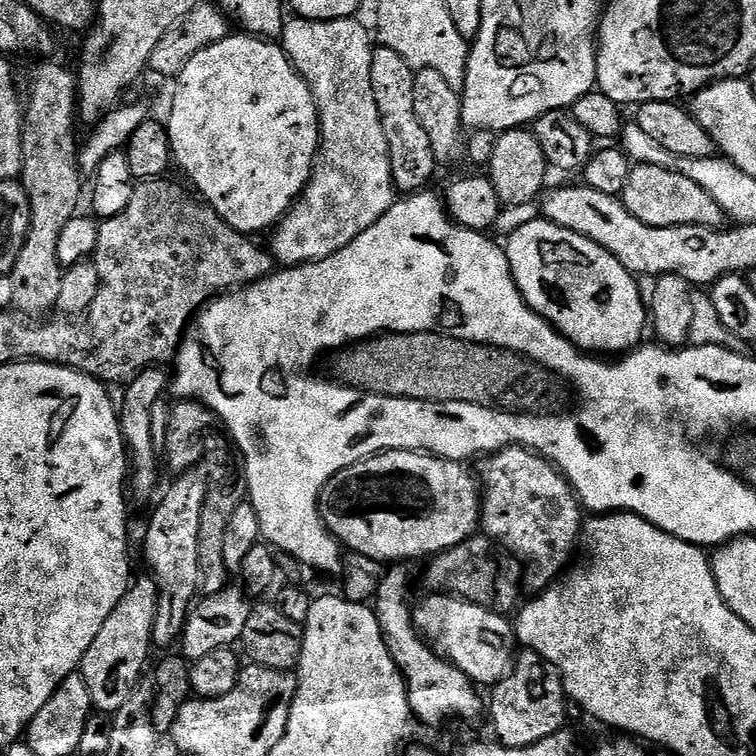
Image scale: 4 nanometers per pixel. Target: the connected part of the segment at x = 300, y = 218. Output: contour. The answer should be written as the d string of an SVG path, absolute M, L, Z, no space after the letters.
M292 18L284 25L282 47L289 62L296 67L297 72L306 82L306 86L310 86L310 94L314 94L314 102L320 115L320 150L316 153L316 165L312 168L312 176L308 179L304 193L296 200L283 220L275 225L274 231L271 233L273 236L270 251L273 261L280 266L295 266L297 264L312 264L315 260L325 260L330 254L334 254L350 242L354 242L354 238L358 238L358 234L370 230L370 226L374 226L374 222L378 222L378 218L382 218L382 214L386 214L386 210L390 210L390 206L396 203L398 199L398 193L396 184L392 180L390 154L386 146L386 134L382 130L382 118L378 114L378 102L374 102L374 86L370 86L370 58L374 47L373 37L366 30L362 30L362 26L358 26L358 22L354 18L345 20Z

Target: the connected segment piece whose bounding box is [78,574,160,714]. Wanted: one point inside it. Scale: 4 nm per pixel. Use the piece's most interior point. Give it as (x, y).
(112, 667)

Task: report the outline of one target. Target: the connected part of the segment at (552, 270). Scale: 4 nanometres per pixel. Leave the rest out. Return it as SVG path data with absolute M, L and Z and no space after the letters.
M537 218L507 237L506 251L521 298L577 348L588 354L627 354L643 341L640 339L644 336L644 327L649 327L650 312L646 301L640 296L637 277L628 272L626 266L614 258L614 254L590 242L590 238L574 234L574 230L566 230L546 219Z

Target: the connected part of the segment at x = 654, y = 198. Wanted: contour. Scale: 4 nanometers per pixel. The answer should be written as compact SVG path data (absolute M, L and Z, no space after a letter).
M637 167L626 182L623 197L626 210L638 218L646 226L673 228L697 224L707 228L719 228L725 223L726 217L718 202L698 186L698 182L690 182L690 178L679 176L665 168Z

